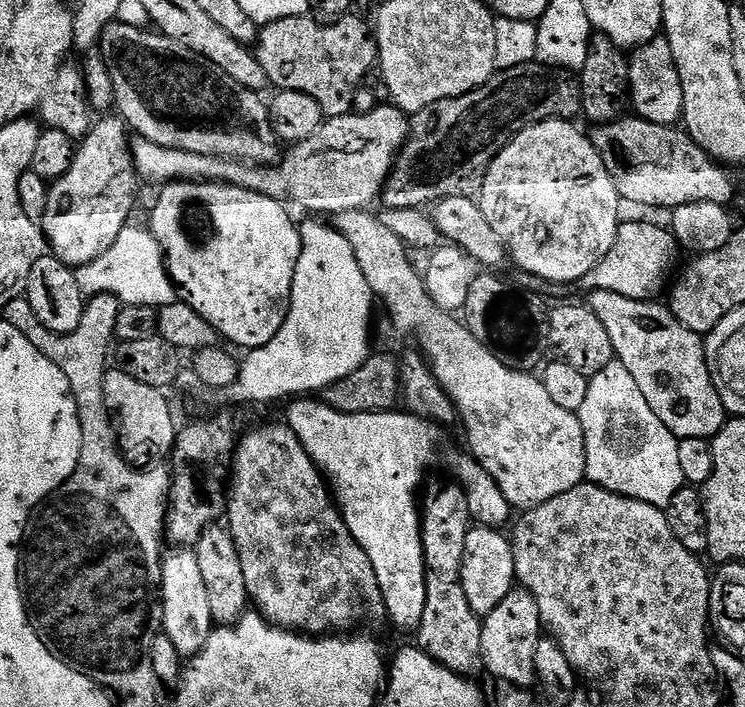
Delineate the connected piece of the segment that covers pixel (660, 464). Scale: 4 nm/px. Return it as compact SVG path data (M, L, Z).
M619 362L606 366L598 375L591 377L586 390L586 402L582 402L579 413L586 442L586 470L585 477L599 488L610 490L614 494L622 494L626 498L634 498L638 502L646 502L655 508L667 509L670 498L678 494L678 490L685 487L681 461L678 459L680 441L650 410L650 402L638 390L638 382L634 382L630 370Z

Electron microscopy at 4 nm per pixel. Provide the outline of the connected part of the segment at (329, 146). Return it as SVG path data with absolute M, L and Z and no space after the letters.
M377 106L369 112L333 116L325 119L310 138L291 145L274 164L248 164L221 156L190 154L158 146L158 142L131 141L132 164L141 181L153 180L156 186L177 180L194 180L210 184L229 184L278 200L285 206L297 204L308 214L335 214L346 210L367 209L383 193L392 165L404 141L408 139L409 117L395 106Z

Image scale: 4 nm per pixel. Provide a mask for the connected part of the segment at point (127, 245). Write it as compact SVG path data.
M124 227L114 244L96 260L75 269L76 281L82 294L91 298L101 296L105 292L117 296L121 305L133 304L157 310L177 303L178 289L172 283L172 277L168 275L160 243L154 239L147 227L132 227Z

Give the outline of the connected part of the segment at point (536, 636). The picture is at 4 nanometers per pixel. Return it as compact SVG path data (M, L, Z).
M516 586L488 616L482 620L482 668L494 679L513 688L531 689L536 684L534 653L542 639L542 625L538 602L532 593Z

